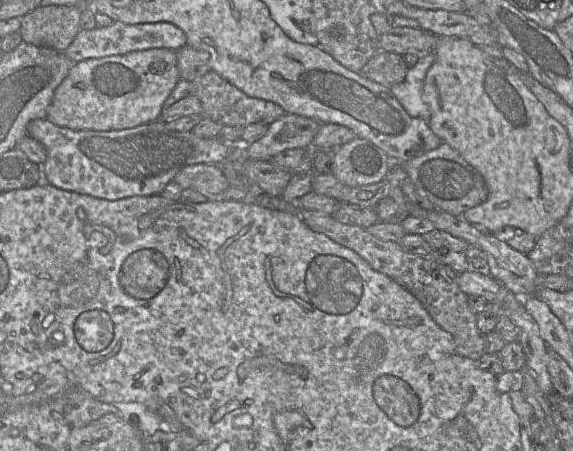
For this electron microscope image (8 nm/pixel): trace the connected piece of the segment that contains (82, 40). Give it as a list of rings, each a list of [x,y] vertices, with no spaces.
[[[114,21],[106,27],[97,26],[91,30],[81,29],[63,52],[73,63],[77,63],[89,58],[122,55],[151,48],[168,48],[176,51],[186,43],[187,36],[185,32],[170,22],[125,24]]]

